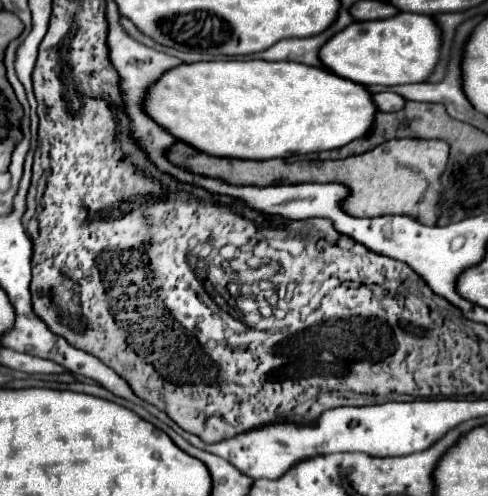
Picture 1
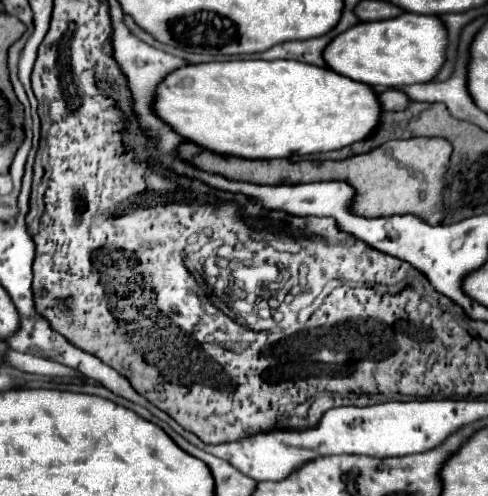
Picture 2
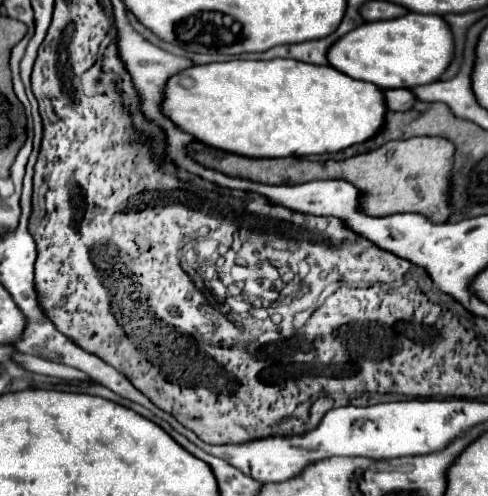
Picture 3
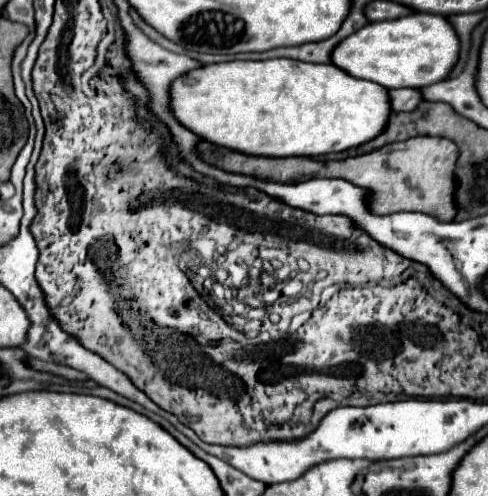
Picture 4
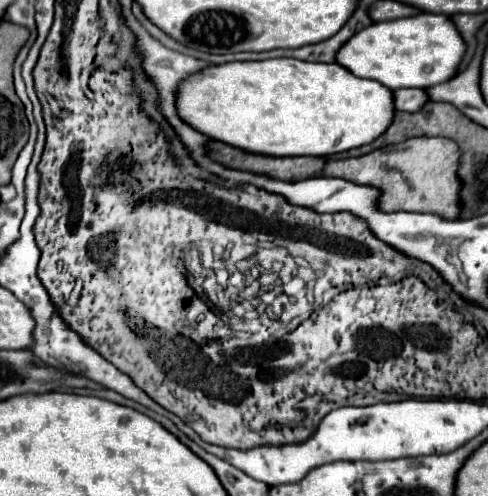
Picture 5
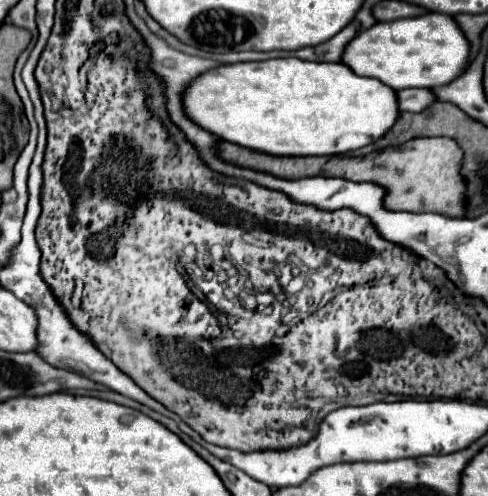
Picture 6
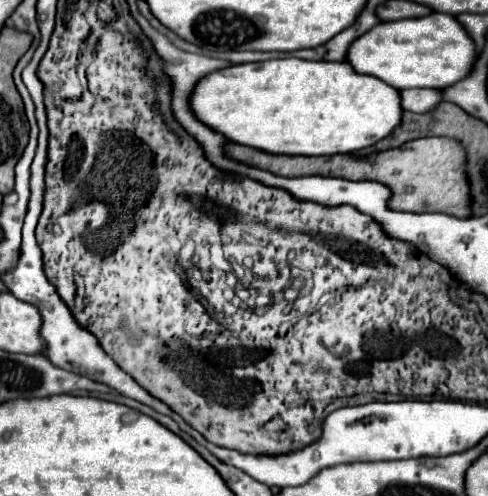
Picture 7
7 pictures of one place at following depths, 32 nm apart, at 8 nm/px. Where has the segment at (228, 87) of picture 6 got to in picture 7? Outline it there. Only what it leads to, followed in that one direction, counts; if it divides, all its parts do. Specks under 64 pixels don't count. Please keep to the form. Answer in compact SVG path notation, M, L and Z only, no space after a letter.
M280 58L234 64L196 82L190 96L194 116L236 144L270 154L346 154L388 136L402 118L400 92L378 78L354 72L348 62Z

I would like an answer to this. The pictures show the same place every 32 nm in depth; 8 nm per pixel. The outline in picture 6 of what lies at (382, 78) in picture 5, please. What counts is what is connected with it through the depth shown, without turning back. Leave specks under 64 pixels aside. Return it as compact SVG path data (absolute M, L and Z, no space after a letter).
M428 12L418 18L380 22L368 32L360 32L360 36L356 36L356 40L344 48L344 60L340 62L354 74L376 78L392 90L436 88L452 82L464 72L468 54L470 44L454 18Z

